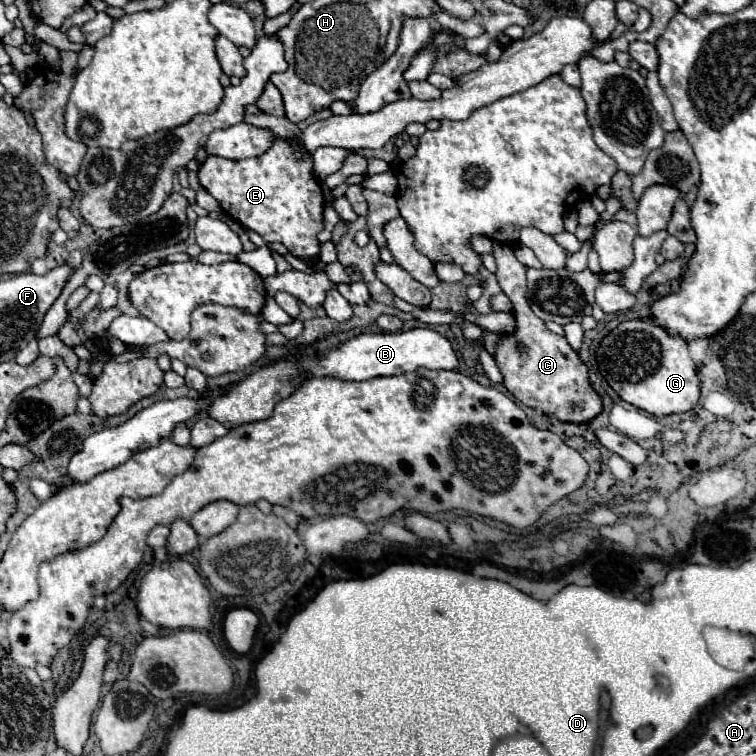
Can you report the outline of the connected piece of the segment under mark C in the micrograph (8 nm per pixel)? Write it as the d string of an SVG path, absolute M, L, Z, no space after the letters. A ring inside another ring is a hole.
M492 241L494 259L498 265L496 277L502 291L514 305L512 315L516 317L516 331L510 339L504 339L496 349L496 365L504 377L504 387L514 395L516 401L526 407L540 409L546 415L554 415L560 421L588 423L602 411L600 397L590 387L588 369L580 361L578 353L566 343L562 335L554 335L544 327L544 321L538 319L526 303L526 267L514 257L514 251L508 245ZM516 341L526 345L526 355L520 355Z

